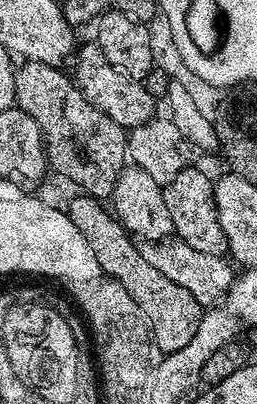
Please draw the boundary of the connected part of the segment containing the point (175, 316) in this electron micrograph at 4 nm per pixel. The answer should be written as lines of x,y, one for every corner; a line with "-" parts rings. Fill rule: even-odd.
76,195
69,205
66,205
68,218
82,231
86,243
94,246
98,254
98,267
105,277
113,277
126,285
132,293
132,297
143,311
148,326
152,329
152,338
157,350
161,354
168,354
181,350
186,343
190,343
194,333
198,330
202,314
202,306
186,287
178,287
174,279
166,279
158,267
146,263
146,259
140,254
140,245
134,240
131,233
121,225
120,221
107,208
103,209
97,198
87,195

